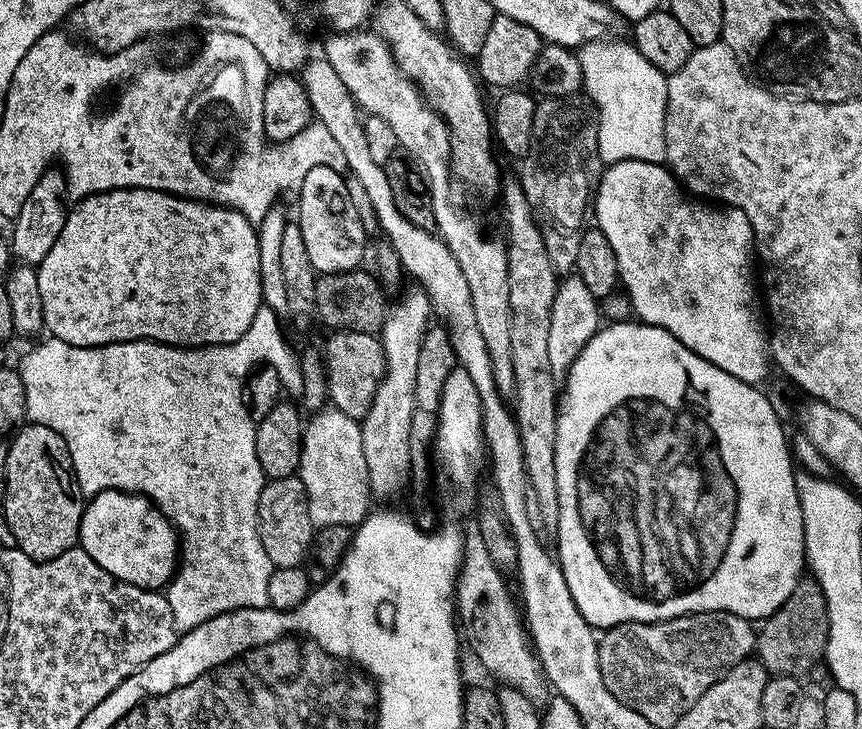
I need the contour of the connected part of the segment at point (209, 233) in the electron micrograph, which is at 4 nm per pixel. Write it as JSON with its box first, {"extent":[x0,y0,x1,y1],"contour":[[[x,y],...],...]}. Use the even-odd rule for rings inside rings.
{"extent":[36,188,262,348],"contour":[[[115,188],[109,192],[97,192],[96,195],[88,196],[86,199],[79,201],[75,207],[76,209],[73,212],[71,209],[65,215],[62,234],[58,234],[58,242],[54,242],[54,246],[50,246],[50,254],[46,254],[46,258],[36,268],[38,291],[42,294],[44,328],[47,331],[52,331],[49,333],[55,339],[70,342],[70,346],[86,346],[87,348],[102,346],[103,344],[117,344],[127,340],[153,340],[159,344],[169,344],[175,348],[203,348],[210,344],[229,344],[238,338],[242,338],[242,334],[246,334],[246,330],[250,330],[250,322],[254,322],[254,314],[258,314],[258,310],[262,306],[259,278],[259,238],[257,236],[257,225],[243,216],[239,208],[229,208],[223,204],[206,204],[202,200],[185,200],[182,196],[171,196],[169,192],[159,192],[153,188]]]}

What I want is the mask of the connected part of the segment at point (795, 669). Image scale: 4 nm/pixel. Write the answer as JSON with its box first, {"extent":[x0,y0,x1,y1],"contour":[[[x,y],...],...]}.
{"extent":[754,578,828,678],"contour":[[[801,578],[794,586],[790,598],[786,598],[786,602],[782,602],[780,609],[759,625],[754,656],[755,659],[759,660],[762,667],[772,676],[804,678],[804,675],[806,675],[816,663],[819,665],[821,661],[823,661],[827,641],[828,611],[826,610],[824,592],[814,578]]]}

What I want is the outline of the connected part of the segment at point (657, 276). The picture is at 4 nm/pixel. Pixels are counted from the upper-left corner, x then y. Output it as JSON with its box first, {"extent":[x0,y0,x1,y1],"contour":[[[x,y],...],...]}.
{"extent":[594,160,770,385],"contour":[[[623,160],[611,165],[600,176],[600,187],[597,188],[594,197],[594,216],[596,212],[595,227],[606,234],[606,242],[610,242],[610,250],[614,250],[618,270],[620,271],[619,283],[628,291],[628,300],[632,308],[637,312],[639,319],[645,324],[652,324],[670,333],[682,346],[686,346],[694,354],[698,354],[706,362],[718,366],[718,370],[724,370],[734,378],[738,378],[743,384],[759,385],[760,380],[768,376],[768,364],[770,368],[770,332],[766,327],[766,316],[762,311],[762,296],[758,291],[758,280],[752,273],[752,260],[754,264],[754,241],[750,218],[742,214],[742,210],[727,206],[713,206],[708,202],[701,202],[693,198],[687,191],[682,190],[675,176],[664,164],[651,164],[641,160]]]}

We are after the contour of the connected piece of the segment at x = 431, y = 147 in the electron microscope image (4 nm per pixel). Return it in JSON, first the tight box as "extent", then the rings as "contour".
{"extent":[323,31,515,394],"contour":[[[333,31],[324,44],[323,59],[334,66],[338,78],[367,115],[382,118],[394,129],[396,143],[405,148],[420,164],[432,189],[432,209],[436,219],[436,232],[444,240],[470,286],[470,299],[474,306],[479,333],[486,342],[493,366],[494,382],[503,394],[515,393],[514,358],[510,354],[510,286],[508,285],[508,250],[503,239],[488,236],[484,224],[468,209],[464,196],[452,185],[450,171],[450,137],[448,124],[424,98],[423,92],[396,64],[396,59],[383,38],[375,31]]]}

